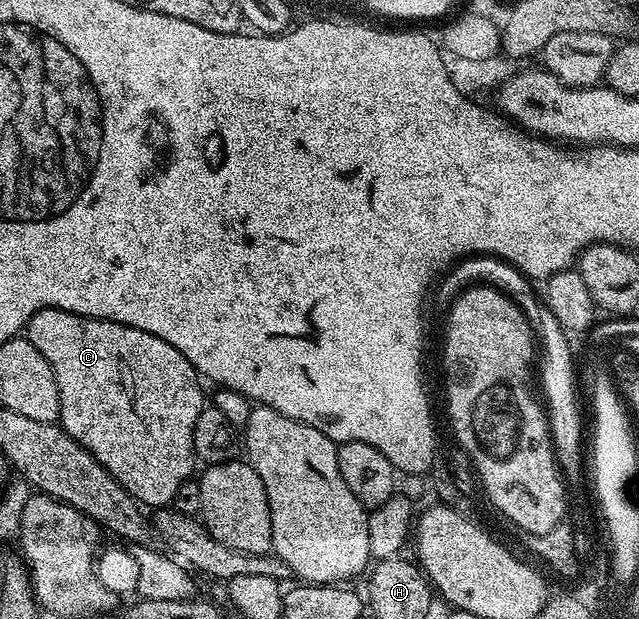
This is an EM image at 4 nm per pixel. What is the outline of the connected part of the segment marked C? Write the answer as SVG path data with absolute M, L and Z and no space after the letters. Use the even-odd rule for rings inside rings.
M46 307L33 313L33 317L26 325L25 337L31 342L33 349L37 349L37 353L41 353L41 357L45 357L45 361L49 361L49 365L53 369L61 401L58 422L63 430L69 433L69 437L73 437L84 449L93 453L93 457L97 457L97 461L101 461L101 465L105 465L105 469L109 469L113 478L144 508L163 509L174 504L179 487L192 478L191 470L197 467L193 449L193 425L197 425L197 417L203 412L205 400L203 400L202 387L204 384L201 382L201 376L195 370L195 366L181 353L177 353L177 349L173 349L173 345L169 345L169 341L161 341L161 337L153 337L153 333L145 333L141 329L133 329L129 325L114 323L111 319L90 319L84 315L69 313L56 307Z

